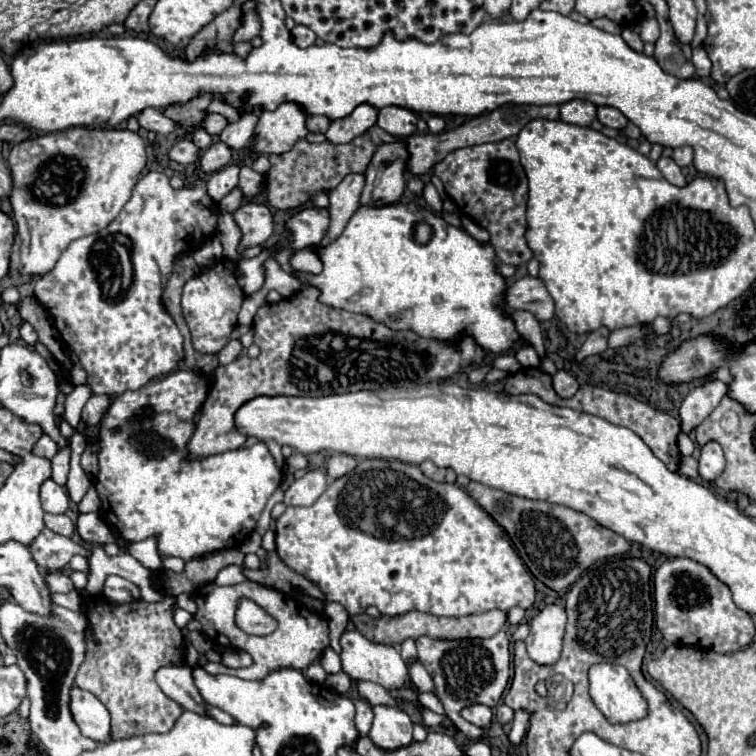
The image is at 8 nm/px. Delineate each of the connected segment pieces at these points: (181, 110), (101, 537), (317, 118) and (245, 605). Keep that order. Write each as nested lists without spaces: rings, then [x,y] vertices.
[[[204,93],[186,103],[172,103],[164,109],[164,115],[178,121],[184,127],[192,127],[198,121],[198,115],[202,115],[202,111],[210,105],[212,99],[214,99],[214,93]]]
[[[80,513],[76,521],[78,537],[88,545],[106,545],[116,543],[118,547],[126,547],[126,541],[108,527],[108,523],[100,521],[98,513]]]
[[[312,115],[312,117],[308,117],[308,129],[314,131],[314,133],[318,133],[318,131],[326,133],[328,125],[330,125],[330,119],[324,117],[324,115]]]
[[[244,597],[236,607],[236,625],[250,635],[270,635],[278,623],[258,603]]]

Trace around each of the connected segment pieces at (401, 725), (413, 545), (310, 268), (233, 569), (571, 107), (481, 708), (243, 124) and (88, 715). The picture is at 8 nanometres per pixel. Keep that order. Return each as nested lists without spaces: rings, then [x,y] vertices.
[[[374,705],[374,725],[370,739],[382,749],[398,749],[412,743],[412,719],[400,707]]]
[[[364,459],[364,461],[358,463],[358,467],[354,471],[350,471],[350,475],[344,475],[344,477],[336,479],[320,495],[320,499],[314,505],[310,505],[310,507],[288,507],[280,515],[280,519],[276,521],[276,553],[280,555],[280,559],[290,569],[304,575],[312,583],[316,583],[320,587],[320,591],[326,595],[328,601],[340,603],[350,615],[364,613],[370,605],[374,605],[374,607],[378,607],[378,611],[382,615],[390,615],[390,617],[392,615],[402,615],[402,613],[408,613],[408,611],[414,611],[414,609],[430,613],[430,615],[438,615],[438,617],[440,615],[460,617],[460,615],[484,613],[484,611],[490,611],[490,609],[508,611],[516,605],[522,607],[522,609],[528,609],[536,599],[534,577],[525,567],[522,559],[518,557],[518,553],[512,547],[506,531],[502,531],[502,527],[498,527],[498,523],[494,523],[494,519],[490,519],[490,515],[486,515],[486,511],[482,511],[482,507],[478,507],[478,503],[474,503],[474,499],[462,487],[458,487],[456,483],[436,483],[436,481],[428,479],[420,471],[418,465],[410,465],[410,463],[402,463],[402,461]]]
[[[312,249],[298,251],[298,255],[294,255],[294,259],[290,259],[290,263],[296,271],[306,271],[306,273],[322,271],[322,261],[318,259],[318,255],[314,255]]]
[[[228,565],[218,573],[218,585],[238,585],[244,581],[246,581],[246,575],[240,565]]]
[[[572,99],[560,105],[560,119],[572,125],[590,125],[596,119],[596,105],[582,99]]]
[[[470,705],[462,711],[462,717],[474,725],[478,725],[480,728],[488,727],[492,723],[492,709],[486,707],[486,705]]]
[[[256,105],[250,109],[250,113],[244,113],[238,121],[230,123],[222,133],[220,133],[220,139],[230,147],[230,149],[242,149],[250,143],[252,139],[252,133],[254,133],[254,127],[258,123],[262,115],[262,107]]]
[[[80,687],[70,689],[70,713],[72,713],[72,719],[76,721],[76,725],[80,727],[82,735],[86,735],[94,741],[104,741],[110,737],[110,713],[90,691],[82,691]]]

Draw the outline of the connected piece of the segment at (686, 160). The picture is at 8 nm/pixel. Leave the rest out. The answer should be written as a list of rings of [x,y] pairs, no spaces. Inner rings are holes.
[[[688,145],[674,149],[674,155],[672,155],[672,159],[674,159],[680,167],[690,165],[690,163],[692,163],[692,157],[694,157],[694,151],[692,151],[692,147],[688,147]]]

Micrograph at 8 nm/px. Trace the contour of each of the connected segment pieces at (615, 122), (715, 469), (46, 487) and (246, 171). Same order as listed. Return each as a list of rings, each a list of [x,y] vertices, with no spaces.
[[[598,107],[598,121],[606,127],[614,127],[614,129],[624,129],[628,119],[614,107]]]
[[[714,441],[706,443],[700,451],[700,459],[698,459],[700,467],[698,467],[698,473],[704,481],[708,483],[714,483],[716,477],[720,477],[720,473],[724,471],[724,453],[722,453],[722,447]]]
[[[46,479],[40,487],[40,499],[46,513],[66,513],[70,497],[68,491],[60,485],[56,485],[52,479]]]
[[[242,167],[240,169],[240,189],[246,195],[246,199],[254,199],[262,191],[262,175],[256,173],[252,167]]]

